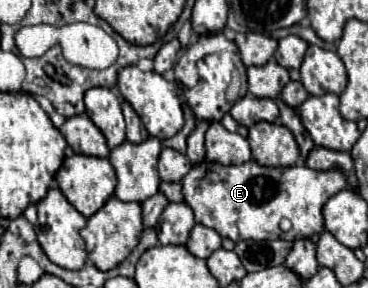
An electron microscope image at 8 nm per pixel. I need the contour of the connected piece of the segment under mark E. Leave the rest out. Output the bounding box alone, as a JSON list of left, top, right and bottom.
[182,161,346,241]

